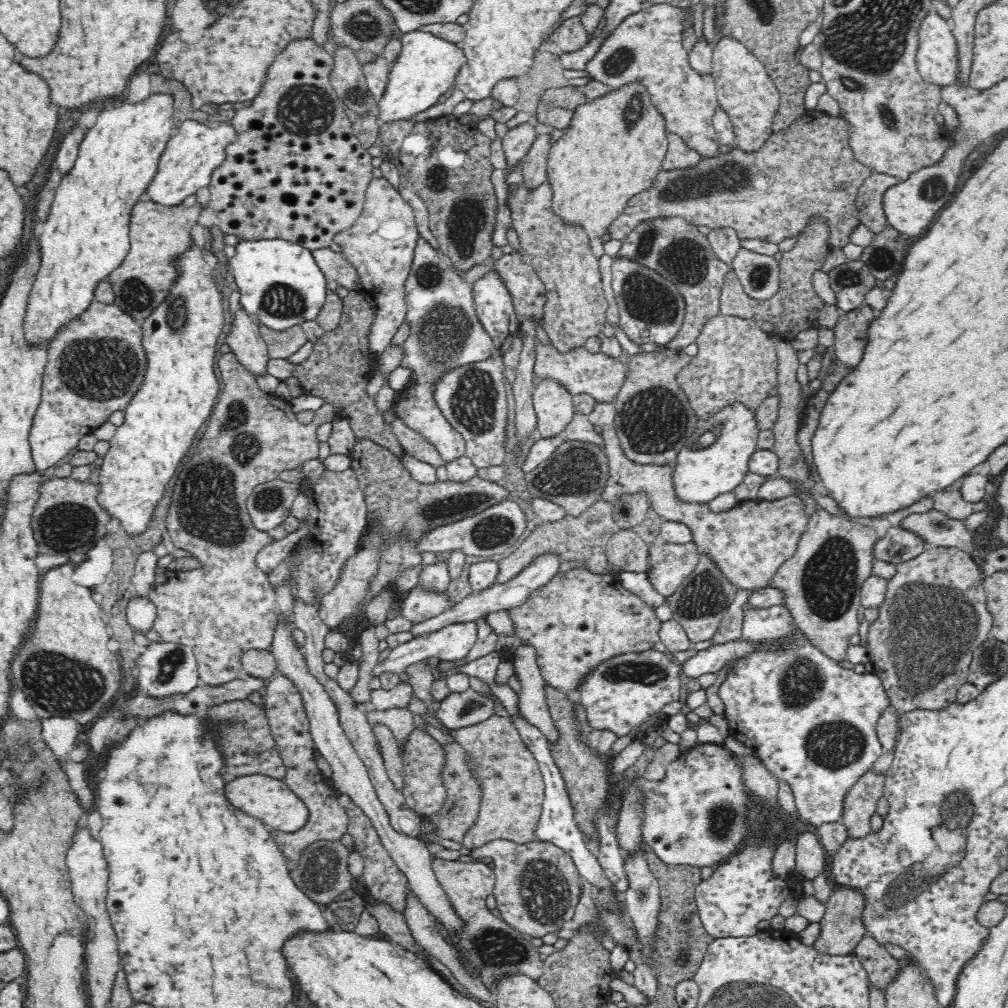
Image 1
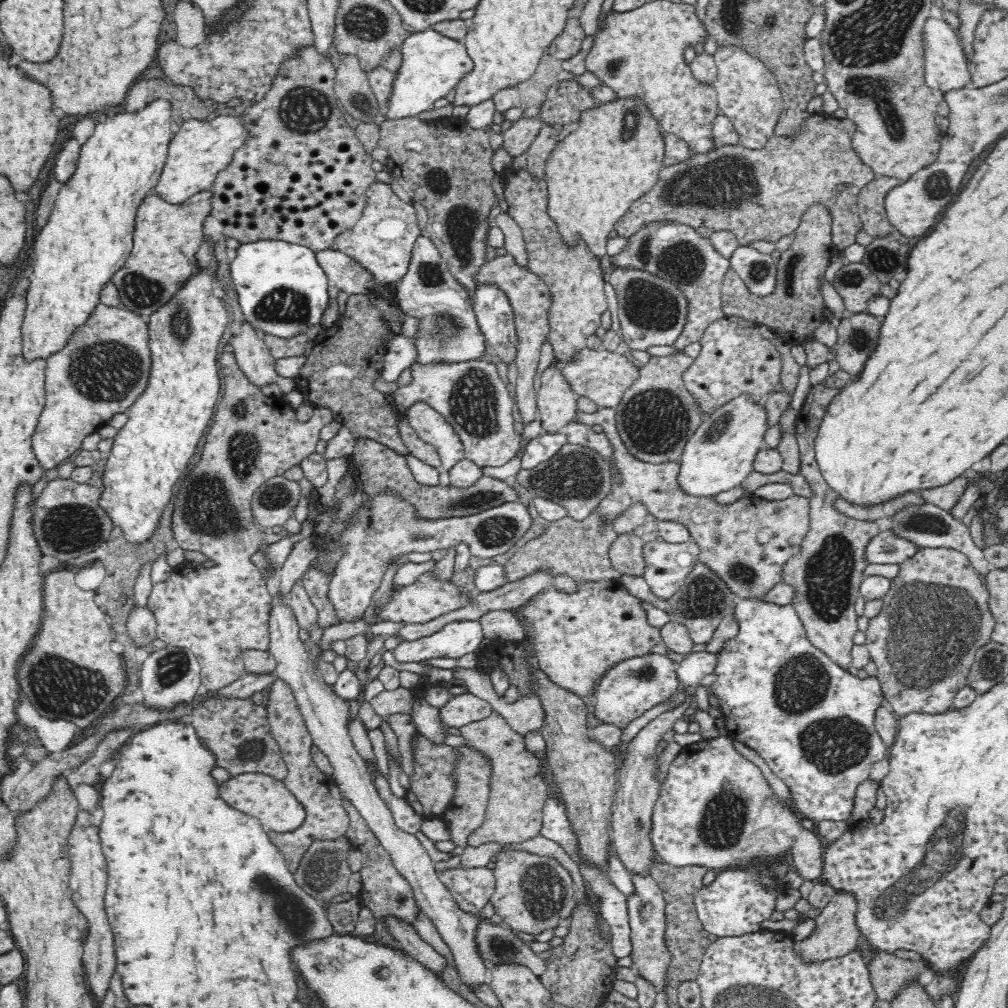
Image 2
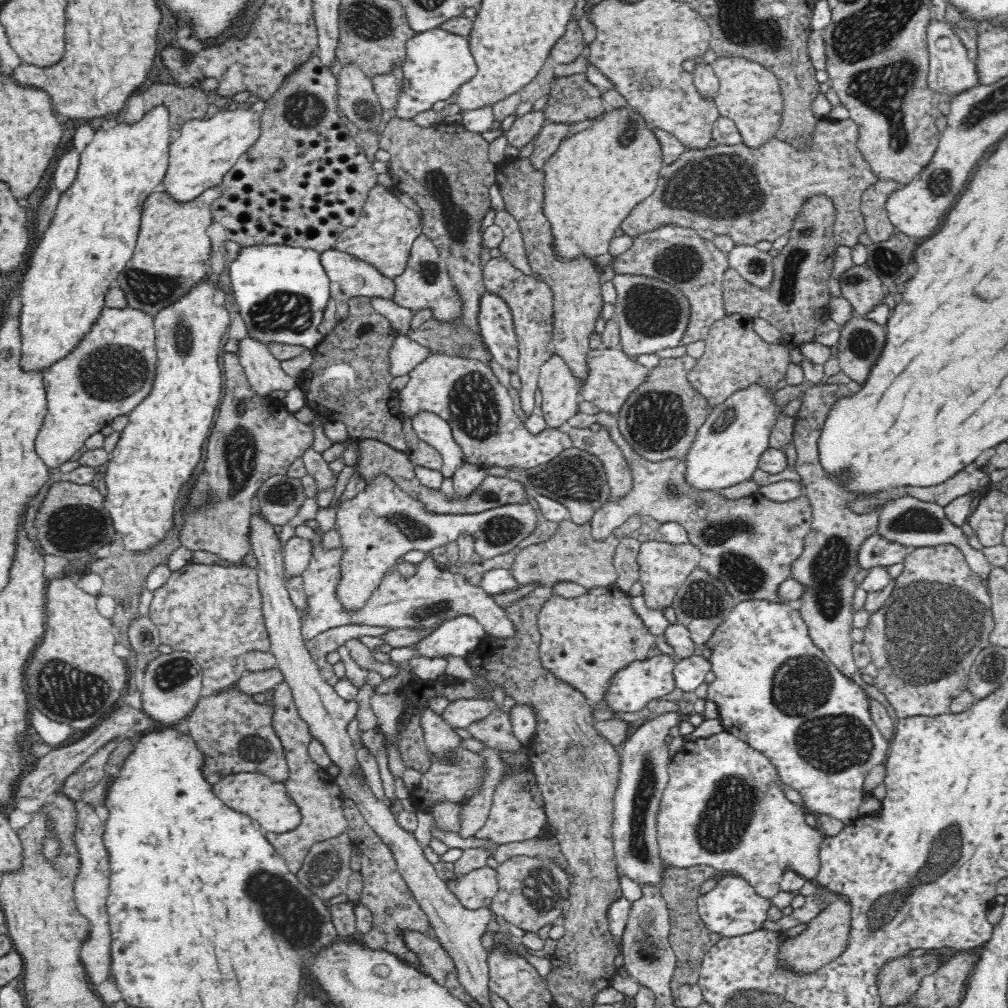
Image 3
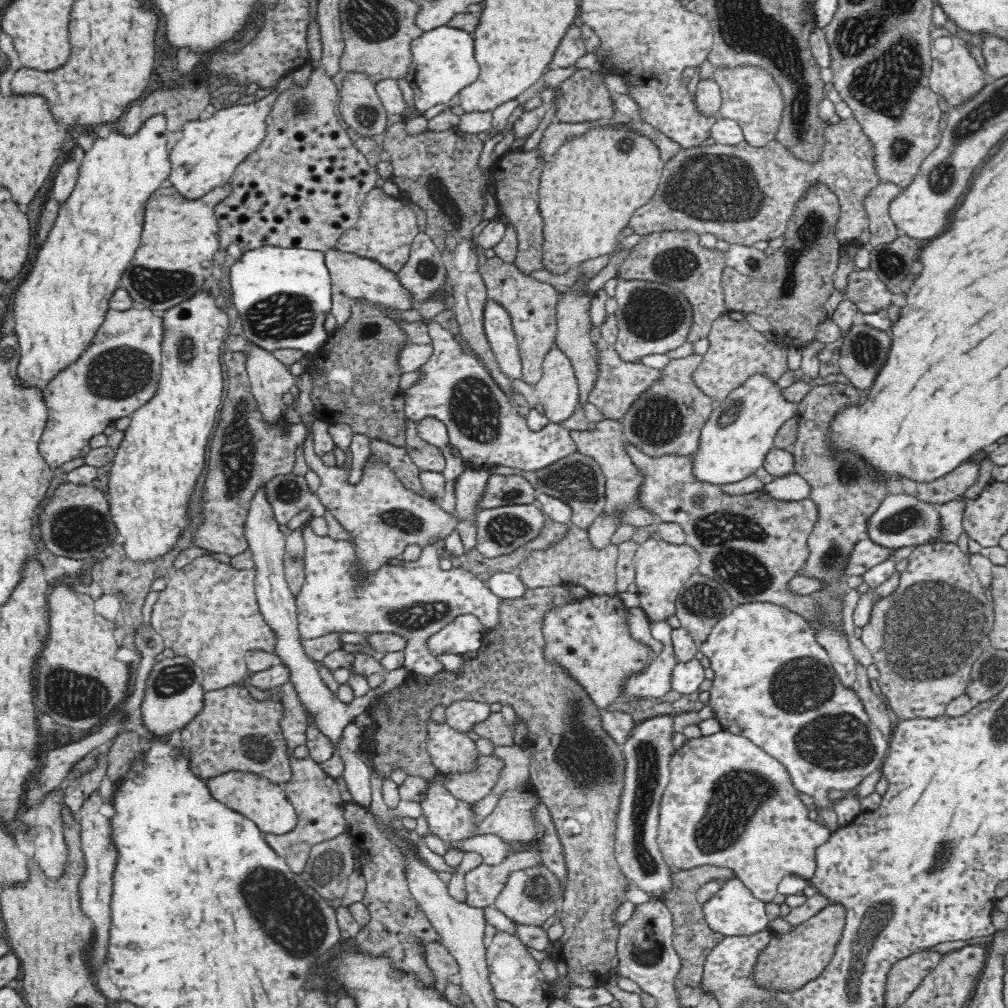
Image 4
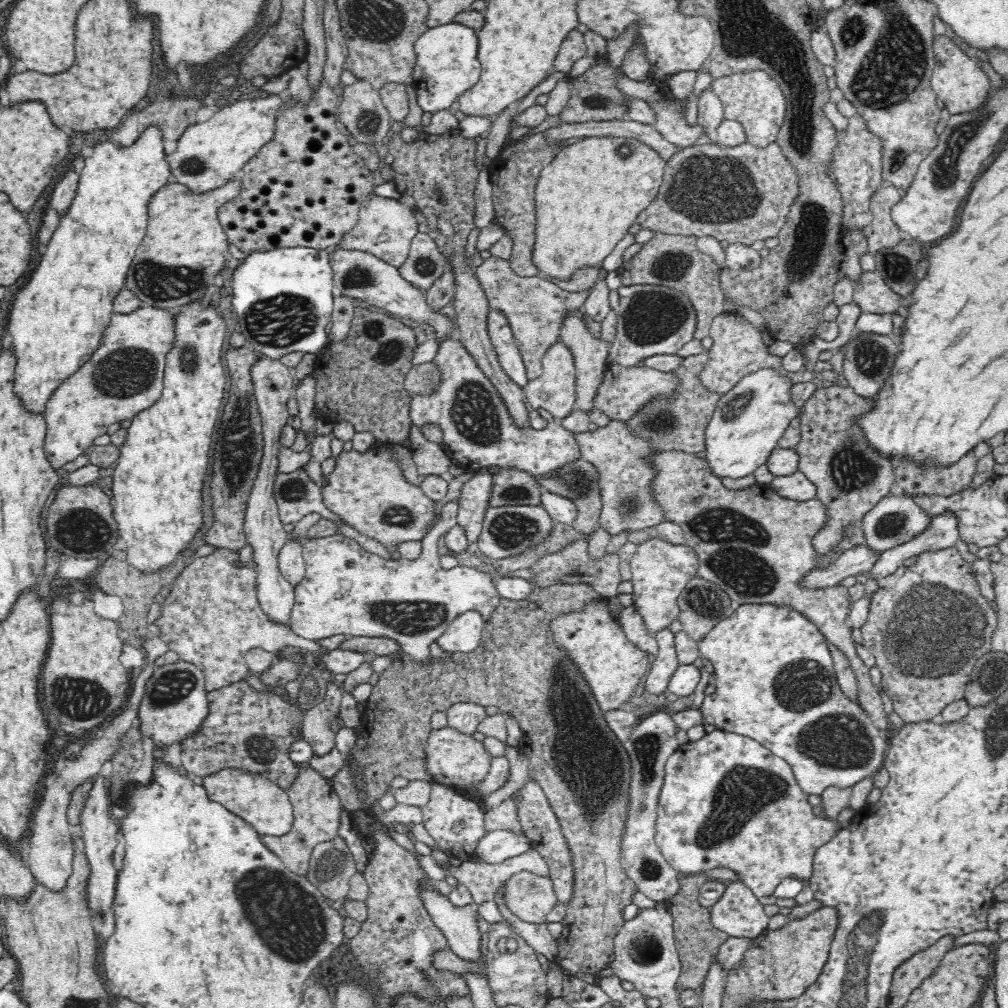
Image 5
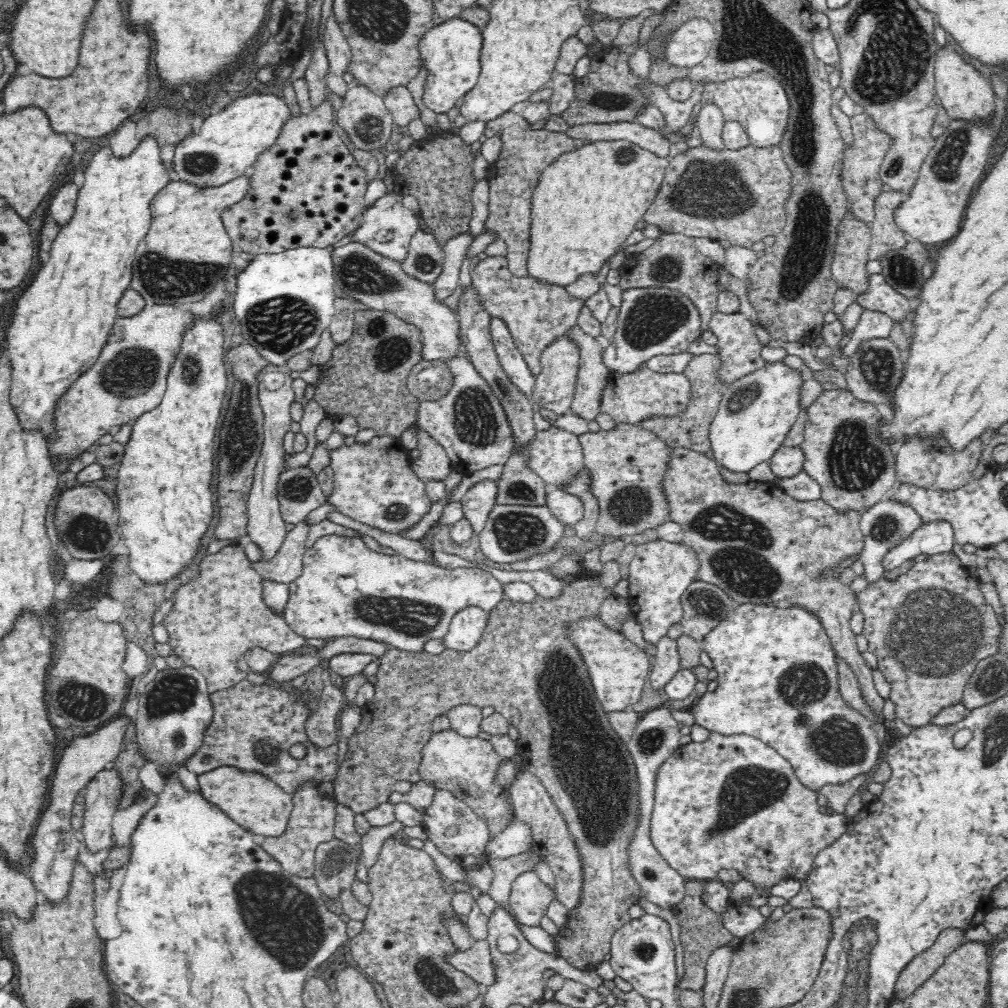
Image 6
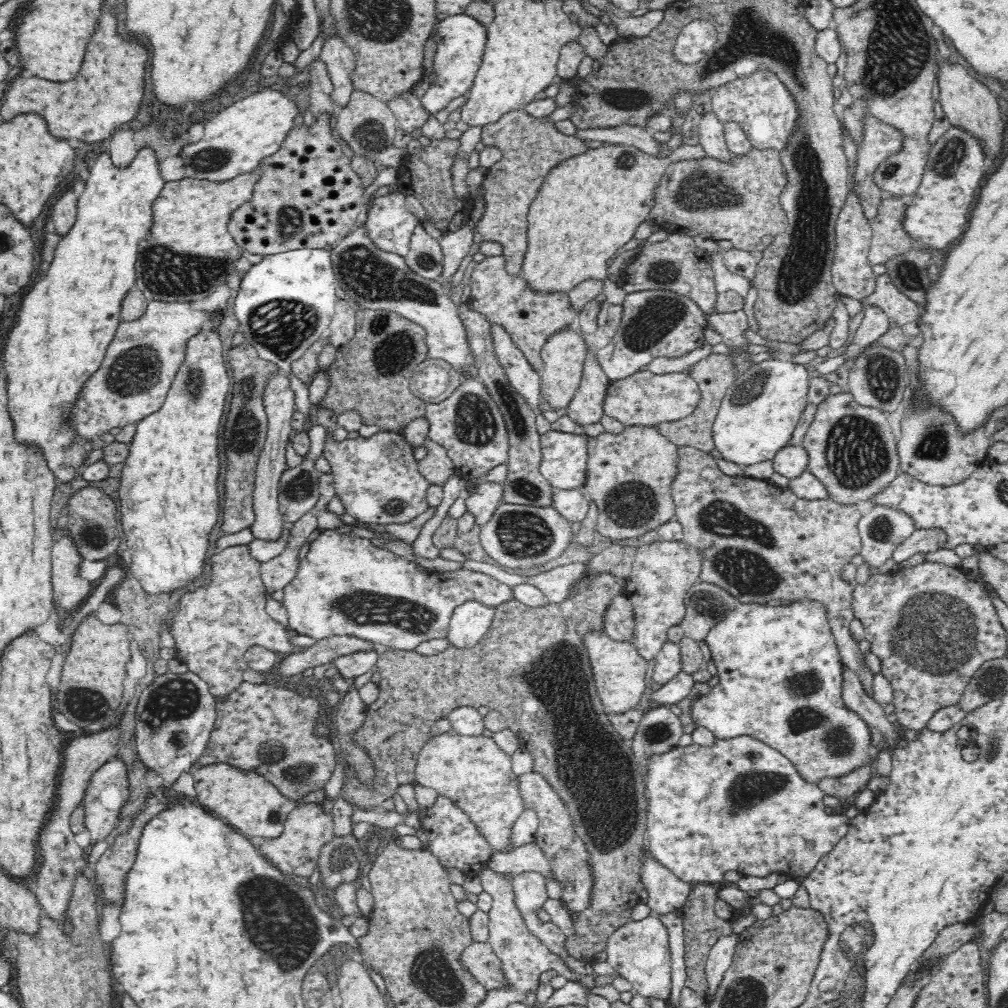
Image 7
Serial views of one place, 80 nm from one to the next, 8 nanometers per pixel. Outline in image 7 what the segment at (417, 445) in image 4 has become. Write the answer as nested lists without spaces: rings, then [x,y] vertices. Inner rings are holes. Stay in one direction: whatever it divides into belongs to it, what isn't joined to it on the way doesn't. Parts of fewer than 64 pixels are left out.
[[[430,439],[426,440],[423,446],[426,448],[427,456],[419,461],[418,470],[429,483],[443,486],[452,474],[457,473],[457,469],[443,446]]]

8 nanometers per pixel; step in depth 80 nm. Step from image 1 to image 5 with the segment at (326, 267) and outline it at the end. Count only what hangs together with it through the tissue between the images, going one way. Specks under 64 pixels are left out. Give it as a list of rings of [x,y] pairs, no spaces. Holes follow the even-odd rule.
[[[337,247],[331,249],[330,254],[331,267],[333,268],[333,290],[336,295],[360,298],[370,306],[382,308],[390,314],[400,316],[400,318],[409,318],[418,324],[419,330],[426,337],[426,342],[419,344],[416,348],[412,367],[434,361],[436,354],[440,352],[440,346],[451,337],[452,339],[457,337],[456,326],[450,320],[450,316],[437,312],[432,305],[428,304],[427,290],[420,289],[414,283],[408,282],[408,279],[404,279],[398,267],[392,266],[382,258],[364,250]]]

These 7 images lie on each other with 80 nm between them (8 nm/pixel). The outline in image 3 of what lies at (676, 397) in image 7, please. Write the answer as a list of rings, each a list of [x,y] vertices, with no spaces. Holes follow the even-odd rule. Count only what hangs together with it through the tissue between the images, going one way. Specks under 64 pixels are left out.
[[[605,347],[605,349],[592,349],[588,352],[588,365],[590,365],[590,376],[584,386],[580,385],[580,397],[583,400],[595,404],[601,412],[616,417],[627,402],[628,397],[636,392],[650,378],[651,368],[646,368],[628,358],[618,349]]]

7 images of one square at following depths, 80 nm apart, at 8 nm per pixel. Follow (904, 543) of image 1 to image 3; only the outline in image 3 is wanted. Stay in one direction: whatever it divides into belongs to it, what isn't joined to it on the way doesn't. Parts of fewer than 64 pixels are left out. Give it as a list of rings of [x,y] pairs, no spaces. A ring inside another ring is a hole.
[[[870,535],[858,547],[856,556],[857,568],[868,570],[875,566],[890,566],[897,562],[903,562],[905,556],[909,554],[910,548],[886,542],[879,536]]]

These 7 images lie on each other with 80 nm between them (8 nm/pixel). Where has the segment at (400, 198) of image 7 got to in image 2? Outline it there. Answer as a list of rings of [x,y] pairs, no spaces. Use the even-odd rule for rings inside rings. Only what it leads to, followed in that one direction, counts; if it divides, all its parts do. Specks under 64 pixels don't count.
[[[376,182],[367,191],[368,201],[362,217],[356,224],[335,238],[336,250],[356,259],[368,267],[380,283],[374,295],[392,300],[395,282],[406,274],[411,260],[411,251],[417,238],[422,234],[418,228],[416,210],[392,191],[388,184]]]

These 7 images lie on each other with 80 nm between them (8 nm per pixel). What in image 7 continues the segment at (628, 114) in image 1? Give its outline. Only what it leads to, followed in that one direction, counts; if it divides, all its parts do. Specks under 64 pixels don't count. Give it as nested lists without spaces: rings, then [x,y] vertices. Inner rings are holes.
[[[601,144],[594,147],[592,150],[588,150],[586,154],[580,154],[574,156],[574,158],[568,158],[564,160],[560,166],[556,166],[550,174],[548,174],[547,180],[543,184],[543,188],[539,191],[534,202],[529,209],[527,215],[528,230],[527,230],[527,250],[524,254],[523,264],[521,266],[521,272],[518,274],[518,278],[525,280],[527,288],[533,290],[535,294],[568,294],[570,290],[574,290],[578,284],[582,284],[584,280],[592,279],[604,279],[607,276],[606,268],[608,268],[608,260],[622,248],[627,242],[630,242],[636,236],[636,230],[640,224],[649,220],[651,211],[655,208],[655,190],[656,186],[660,183],[665,168],[670,164],[670,160],[666,157],[657,157],[654,155],[646,154],[639,148],[626,144]]]

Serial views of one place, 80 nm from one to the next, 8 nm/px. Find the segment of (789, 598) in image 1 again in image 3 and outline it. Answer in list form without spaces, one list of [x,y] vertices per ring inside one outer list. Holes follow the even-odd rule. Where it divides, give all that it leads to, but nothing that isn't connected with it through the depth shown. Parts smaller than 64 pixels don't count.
[[[825,382],[808,386],[803,394],[801,407],[794,416],[795,428],[792,440],[796,454],[792,470],[802,477],[805,495],[812,505],[812,524],[804,540],[804,554],[792,566],[792,577],[808,586],[806,594],[799,599],[796,607],[804,621],[808,623],[812,641],[824,651],[825,657],[848,681],[852,681],[854,674],[859,670],[851,651],[853,641],[850,636],[853,629],[852,601],[857,588],[854,576],[860,570],[857,568],[856,556],[863,540],[875,534],[879,510],[876,506],[868,512],[854,512],[848,506],[852,500],[874,498],[876,492],[856,493],[846,485],[842,485],[842,480],[852,478],[848,469],[828,473],[821,462],[818,442],[832,406],[842,398],[854,396],[854,388],[853,385]]]

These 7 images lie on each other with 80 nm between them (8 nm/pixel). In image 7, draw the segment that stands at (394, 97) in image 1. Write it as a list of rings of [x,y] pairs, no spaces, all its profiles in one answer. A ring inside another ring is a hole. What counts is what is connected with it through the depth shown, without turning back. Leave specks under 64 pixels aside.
[[[464,12],[436,22],[432,29],[436,41],[436,54],[432,62],[435,80],[421,98],[424,108],[431,114],[444,109],[454,98],[468,94],[483,59],[488,38],[486,28],[487,25]]]

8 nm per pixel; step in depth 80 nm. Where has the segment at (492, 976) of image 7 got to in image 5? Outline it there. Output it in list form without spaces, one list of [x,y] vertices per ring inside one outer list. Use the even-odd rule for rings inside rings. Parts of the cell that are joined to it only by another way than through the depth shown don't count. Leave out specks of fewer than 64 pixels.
[[[488,932],[481,935],[479,957],[475,961],[464,959],[456,955],[452,949],[448,948],[447,950],[442,950],[442,952],[436,952],[434,954],[434,965],[440,967],[440,969],[448,969],[458,974],[477,974],[488,980],[486,956],[488,954],[489,940]]]

